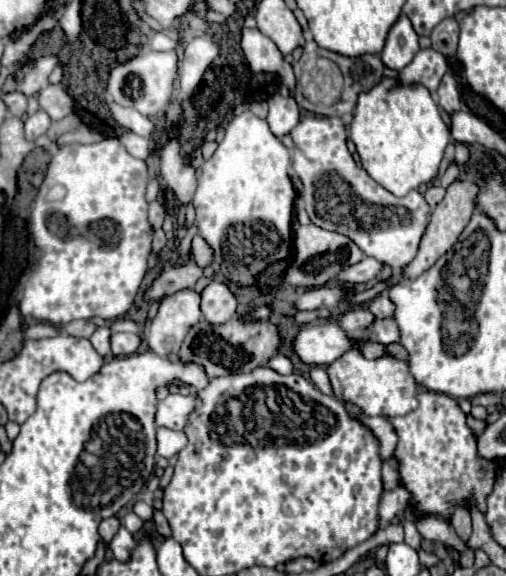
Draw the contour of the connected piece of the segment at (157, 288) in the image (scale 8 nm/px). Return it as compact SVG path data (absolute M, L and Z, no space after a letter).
M187 263L183 267L173 265L161 273L161 277L153 283L151 291L145 295L145 299L161 299L167 297L179 289L195 287L197 279L203 277L203 269L197 263Z

